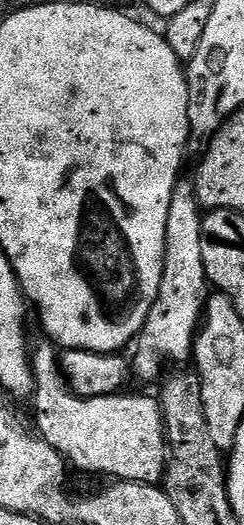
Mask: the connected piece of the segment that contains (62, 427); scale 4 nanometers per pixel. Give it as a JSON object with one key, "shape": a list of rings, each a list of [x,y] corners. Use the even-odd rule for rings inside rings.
{"shape":[[[45,341],[32,351],[34,364],[34,419],[38,422],[37,434],[45,443],[61,453],[71,468],[79,467],[82,471],[91,471],[94,475],[111,475],[111,480],[128,483],[163,482],[166,474],[168,448],[166,446],[166,422],[162,416],[162,405],[157,398],[150,395],[126,395],[119,393],[108,397],[85,399],[75,395],[66,376],[62,374],[60,355],[55,344]]]}

